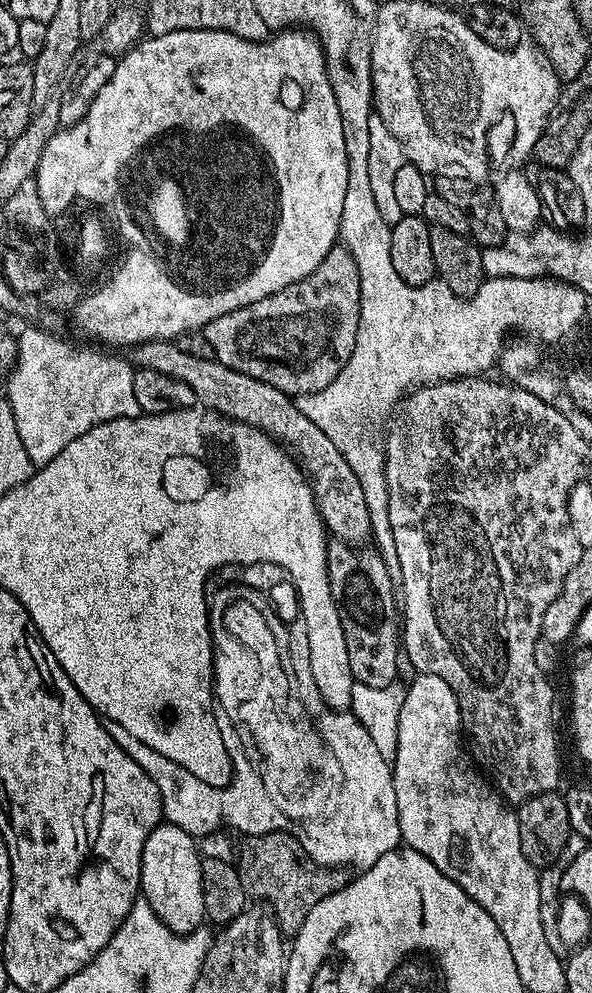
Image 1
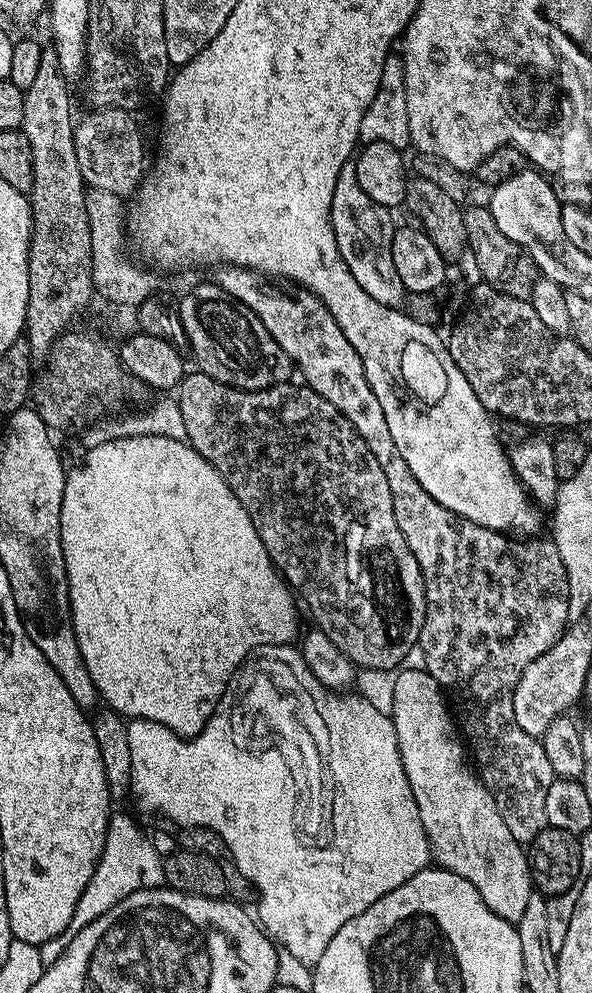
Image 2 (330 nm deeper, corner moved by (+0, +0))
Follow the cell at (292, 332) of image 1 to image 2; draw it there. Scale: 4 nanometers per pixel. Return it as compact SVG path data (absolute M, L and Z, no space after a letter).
M214 282L200 284L192 288L178 300L183 339L188 339L192 347L195 367L210 378L228 384L232 388L244 388L256 392L259 388L273 388L275 384L285 383L294 372L294 365L282 346L270 338L266 326L249 308L244 308L231 300Z

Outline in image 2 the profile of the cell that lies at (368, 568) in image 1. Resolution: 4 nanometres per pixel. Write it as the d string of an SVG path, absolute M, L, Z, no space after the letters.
M189 371L181 380L178 389L178 403L182 410L182 419L186 421L187 443L191 444L198 454L202 454L202 458L206 458L206 462L210 462L210 466L214 466L218 474L222 474L226 486L230 486L238 502L242 502L246 514L250 514L250 522L254 522L254 530L258 530L258 538L266 546L268 557L302 604L304 599L304 604L316 623L313 625L319 632L326 634L326 638L330 638L330 642L334 642L334 646L338 646L338 650L342 650L342 654L346 654L357 669L373 668L392 672L399 669L407 661L404 659L419 645L420 631L424 625L428 603L424 597L424 579L418 566L418 558L414 558L410 546L406 546L406 538L402 538L402 530L398 530L398 518L394 518L394 498L390 498L390 482L386 474L382 474L378 458L370 454L370 446L362 442L354 426L350 426L348 419L338 410L334 410L334 406L330 406L326 398L322 398L303 383L292 383L285 382L275 384L273 388L259 388L256 392L247 392L244 388L232 388L218 382L205 372Z

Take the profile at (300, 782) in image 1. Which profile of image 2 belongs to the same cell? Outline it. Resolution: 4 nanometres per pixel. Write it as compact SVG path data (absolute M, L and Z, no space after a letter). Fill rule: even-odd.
M260 672L260 684L252 684L256 676L244 676L240 684L236 684L240 692L248 692L248 724L256 724L256 728L204 728L197 736L185 739L161 724L132 722L124 732L124 740L128 743L128 776L132 779L132 796L137 806L144 812L157 812L173 820L180 828L206 827L216 831L221 836L227 855L234 858L237 870L251 882L258 897L254 912L260 927L280 948L290 950L294 958L314 966L318 958L322 958L330 938L334 938L334 934L338 934L338 930L342 930L350 918L358 918L358 914L362 914L362 910L370 910L378 898L386 898L390 890L398 890L402 882L410 882L414 874L429 867L432 847L426 838L422 818L418 818L418 802L414 802L414 790L410 790L406 770L402 770L402 756L398 754L398 736L394 734L394 728L288 728L288 724L292 724L292 720L288 720L288 716L292 716L288 680L293 679L293 674L284 672L284 676L280 676L284 684L274 688L276 680ZM276 712L284 716L284 728L264 728L264 724L272 724L268 716L276 716Z

